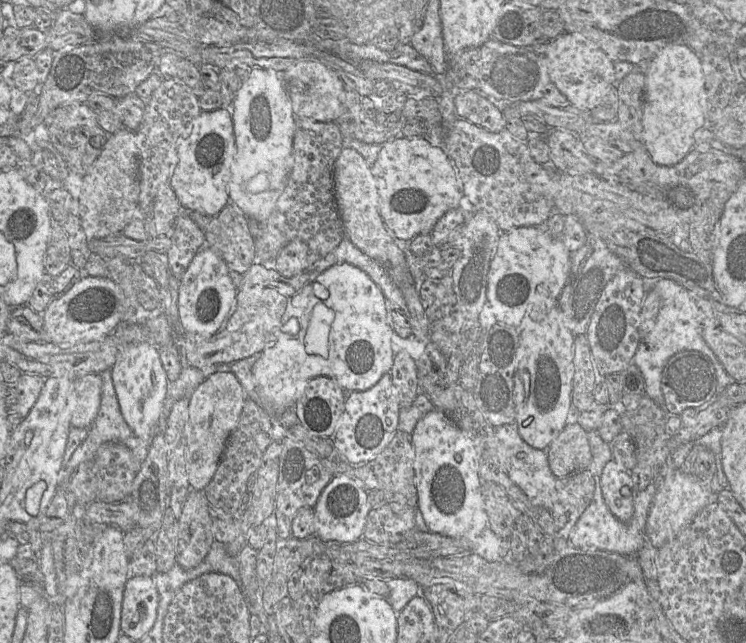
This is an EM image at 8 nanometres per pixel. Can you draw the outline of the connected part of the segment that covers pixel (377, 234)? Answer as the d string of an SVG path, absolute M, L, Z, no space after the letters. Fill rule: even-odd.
M344 147L338 156L334 168L334 194L340 218L349 240L367 256L378 262L388 273L393 283L401 291L407 305L412 333L407 338L393 332L391 345L394 356L406 350L417 361L430 341L426 309L419 291L408 269L404 252L389 235L380 212L380 194L377 181L371 172L371 166L353 148Z

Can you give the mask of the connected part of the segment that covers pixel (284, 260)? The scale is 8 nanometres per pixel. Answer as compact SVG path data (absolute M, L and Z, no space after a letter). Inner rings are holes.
M299 239L288 242L274 260L274 269L283 277L291 278L306 271L308 245Z

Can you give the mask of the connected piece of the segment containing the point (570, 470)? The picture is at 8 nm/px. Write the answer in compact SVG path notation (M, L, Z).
M577 422L566 424L547 453L549 468L557 479L587 469L592 459L587 431Z

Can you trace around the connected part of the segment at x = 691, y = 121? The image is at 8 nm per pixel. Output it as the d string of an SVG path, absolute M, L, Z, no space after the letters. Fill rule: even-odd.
M668 44L646 65L642 142L658 165L680 162L694 145L695 132L707 125L705 78L700 55L685 44Z

